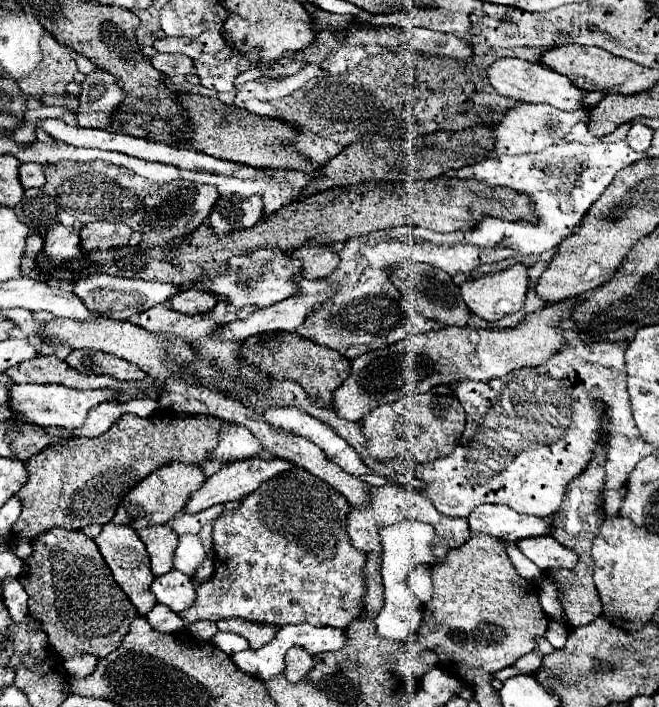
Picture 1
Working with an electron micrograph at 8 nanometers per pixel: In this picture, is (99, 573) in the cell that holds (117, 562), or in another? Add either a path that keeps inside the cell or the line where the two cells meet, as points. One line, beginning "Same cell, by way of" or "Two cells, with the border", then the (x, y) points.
Two cells, with the border (94, 539), (100, 554), (102, 554), (108, 568), (112, 571), (116, 584), (120, 586), (124, 594), (130, 599), (130, 602), (134, 604), (139, 615)

